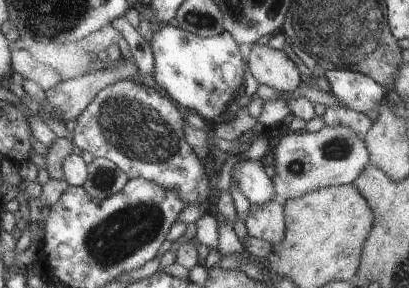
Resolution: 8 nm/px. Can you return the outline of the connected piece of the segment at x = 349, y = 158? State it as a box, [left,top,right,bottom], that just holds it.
[271,125,371,202]

